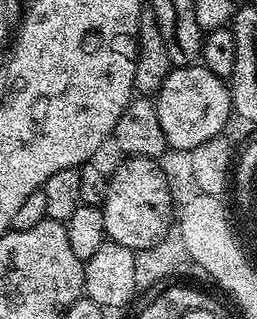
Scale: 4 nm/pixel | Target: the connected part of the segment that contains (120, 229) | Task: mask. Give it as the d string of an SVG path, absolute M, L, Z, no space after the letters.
M124 157L116 170L111 170L106 191L106 203L102 206L106 219L107 240L122 243L122 247L130 247L134 251L148 249L158 244L164 237L169 236L173 217L169 215L174 191L168 186L168 177L160 166L159 160L150 157Z

